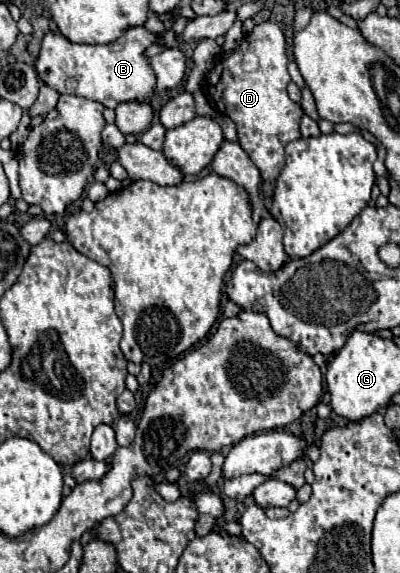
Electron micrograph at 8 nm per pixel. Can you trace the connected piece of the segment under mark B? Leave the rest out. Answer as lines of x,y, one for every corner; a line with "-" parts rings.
143,26
129,28
119,40
105,46
75,44
63,38
57,30
49,30
43,36
35,68
39,78
59,94
83,96
101,102
107,108
115,108
127,100
149,100
155,88
155,76
151,76
151,66
143,52
153,40
155,34

